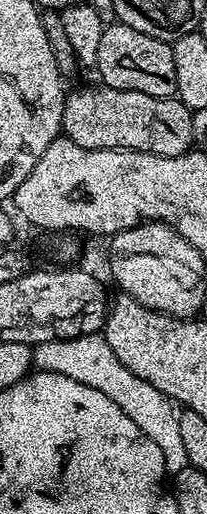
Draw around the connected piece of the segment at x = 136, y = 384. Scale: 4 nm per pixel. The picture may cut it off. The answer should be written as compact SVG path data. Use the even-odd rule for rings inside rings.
M100 333L82 335L74 339L61 337L49 339L46 343L32 346L32 364L41 373L66 375L66 379L74 379L85 387L94 387L94 391L102 391L106 399L111 399L125 415L130 415L138 426L138 431L146 435L146 439L154 439L164 452L164 472L175 475L178 471L189 468L186 459L186 443L182 439L182 431L178 428L180 418L177 406L158 387L150 387L146 379L138 379L130 367L122 367L118 355L110 351L110 343Z

